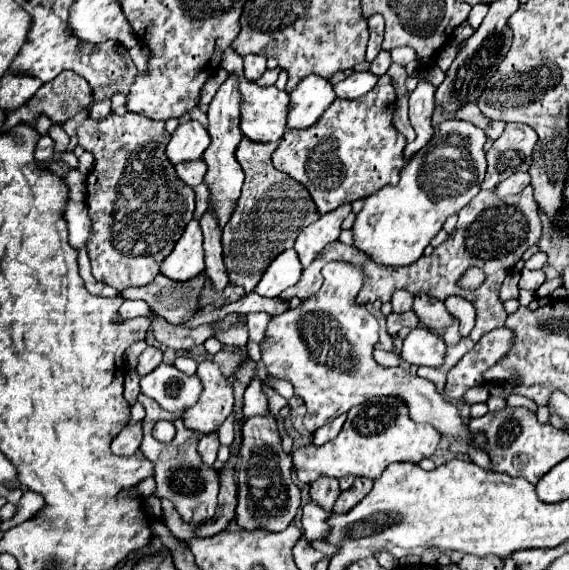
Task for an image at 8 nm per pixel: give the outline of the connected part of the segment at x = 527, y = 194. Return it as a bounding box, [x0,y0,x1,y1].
[281,186,543,342]

